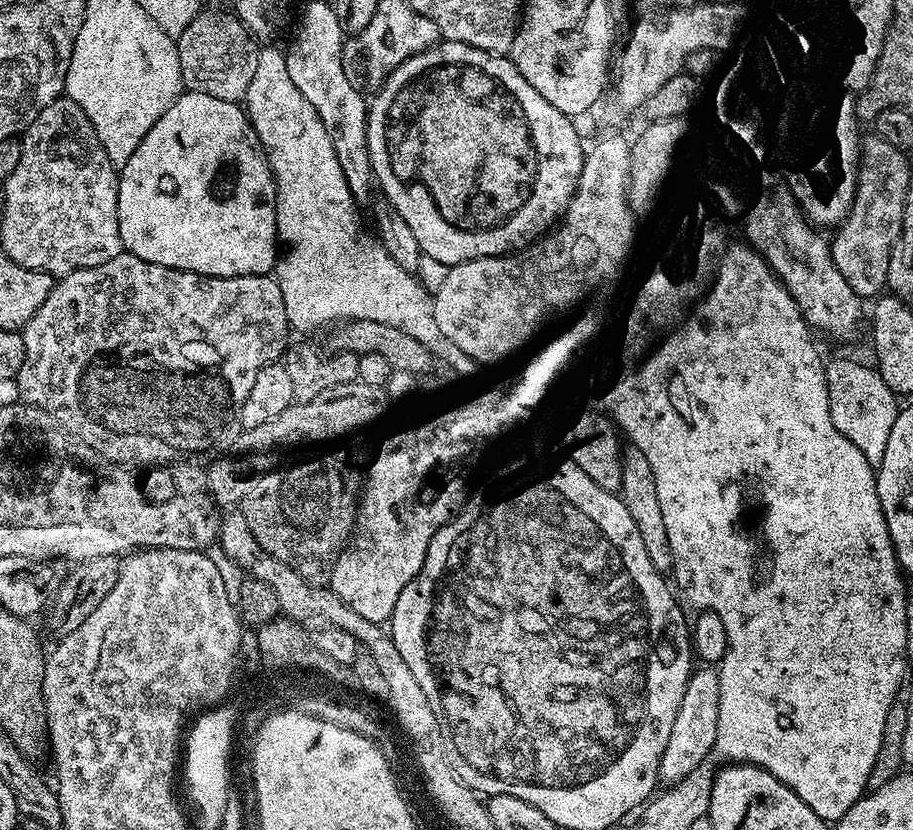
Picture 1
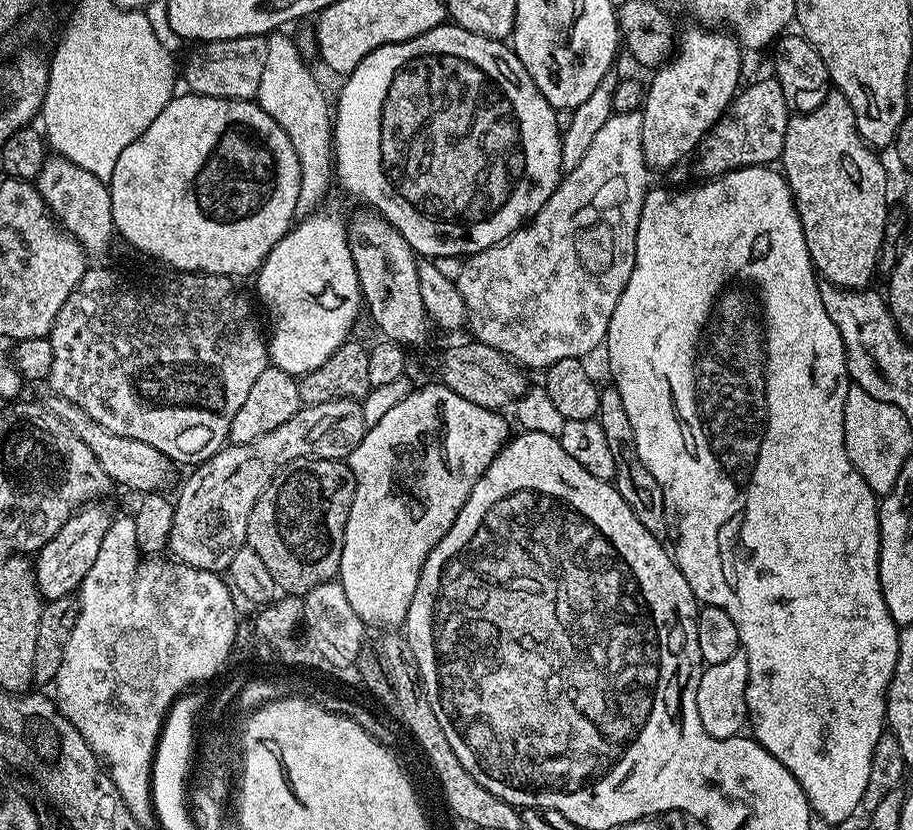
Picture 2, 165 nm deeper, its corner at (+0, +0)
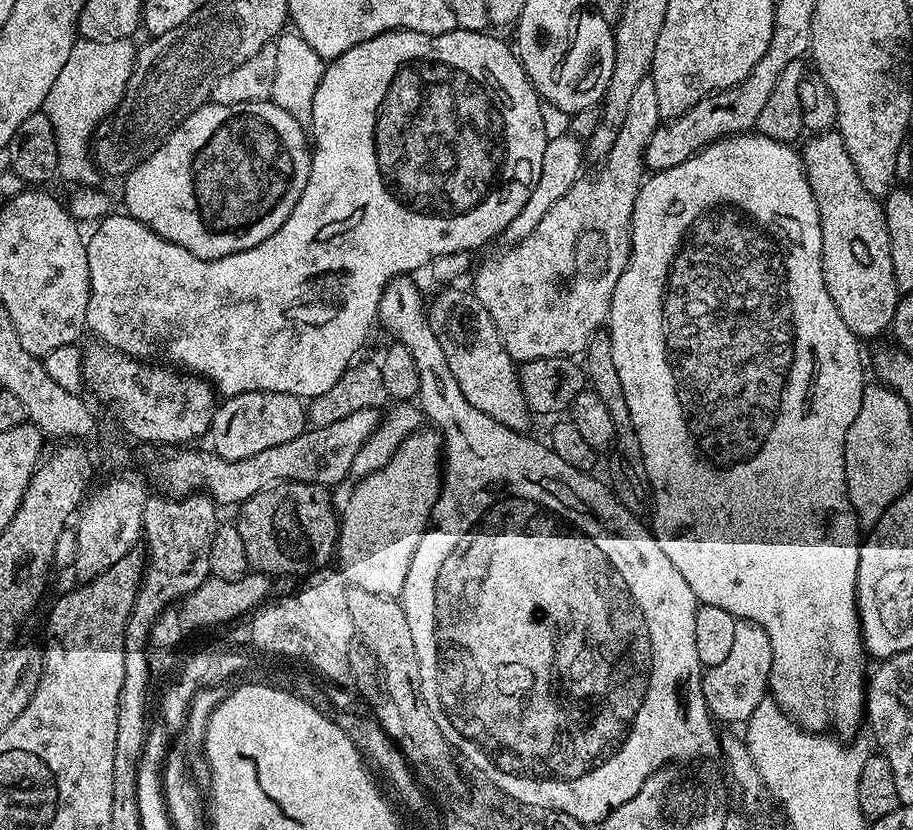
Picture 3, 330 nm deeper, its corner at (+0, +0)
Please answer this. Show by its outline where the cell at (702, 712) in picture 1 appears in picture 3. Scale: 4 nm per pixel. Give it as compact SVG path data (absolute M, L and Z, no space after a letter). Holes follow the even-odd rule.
M737 620L734 629L734 642L727 657L703 673L706 706L717 721L725 720L728 726L747 722L750 714L754 714L756 707L769 695L768 679L772 669L770 638L766 630L749 620Z

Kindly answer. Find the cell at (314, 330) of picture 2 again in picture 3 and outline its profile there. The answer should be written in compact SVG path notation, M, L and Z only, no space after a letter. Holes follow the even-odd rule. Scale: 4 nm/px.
M459 26L452 32L438 34L437 36L418 34L417 32L387 32L381 36L370 38L350 50L346 50L346 54L342 54L336 60L331 61L325 67L322 74L322 82L318 82L318 90L314 90L314 110L312 111L312 123L310 125L310 140L314 147L311 149L312 165L310 166L308 181L306 182L306 190L302 190L302 198L298 198L290 218L286 218L286 222L282 222L280 229L270 238L266 238L266 242L262 242L250 250L223 256L217 260L198 258L194 254L190 254L190 250L186 250L182 246L178 246L174 242L164 240L158 234L154 234L154 230L150 230L150 226L138 222L130 215L121 214L121 216L116 216L117 214L109 214L105 216L103 220L93 227L96 229L93 230L92 236L90 232L86 240L88 245L88 265L90 266L90 302L86 306L87 331L89 333L93 332L96 335L95 339L97 341L108 345L110 348L116 348L120 352L125 352L127 356L135 356L137 360L156 362L163 358L169 365L175 366L185 373L207 380L213 389L224 398L237 396L243 392L281 392L282 394L294 394L301 398L311 398L318 394L326 394L326 390L330 390L330 386L334 386L334 382L338 382L338 378L342 378L345 370L351 368L354 361L359 357L356 355L359 354L360 347L363 346L364 339L367 338L368 331L372 328L372 323L374 325L377 323L380 314L382 290L394 277L416 274L419 268L427 269L431 265L432 260L442 254L454 254L455 252L475 253L477 251L476 248L490 243L495 236L496 239L503 237L506 226L510 226L510 222L514 222L514 218L518 218L522 206L526 206L526 201L530 199L534 186L538 186L538 174L542 174L542 154L549 142L546 129L543 125L542 101L536 92L535 86L530 82L530 78L525 74L524 67L520 65L520 57L516 55L509 45L507 48L498 37L488 35L487 31L467 32L465 28Z

